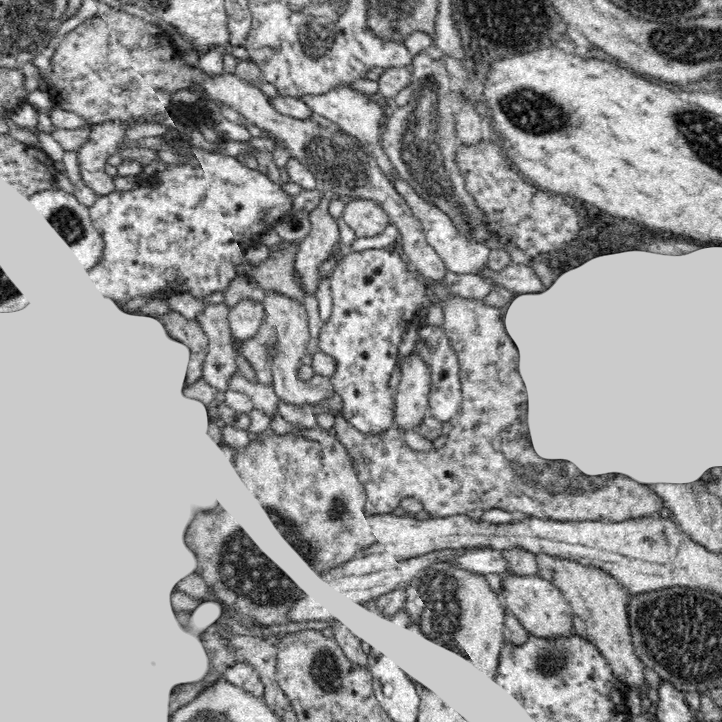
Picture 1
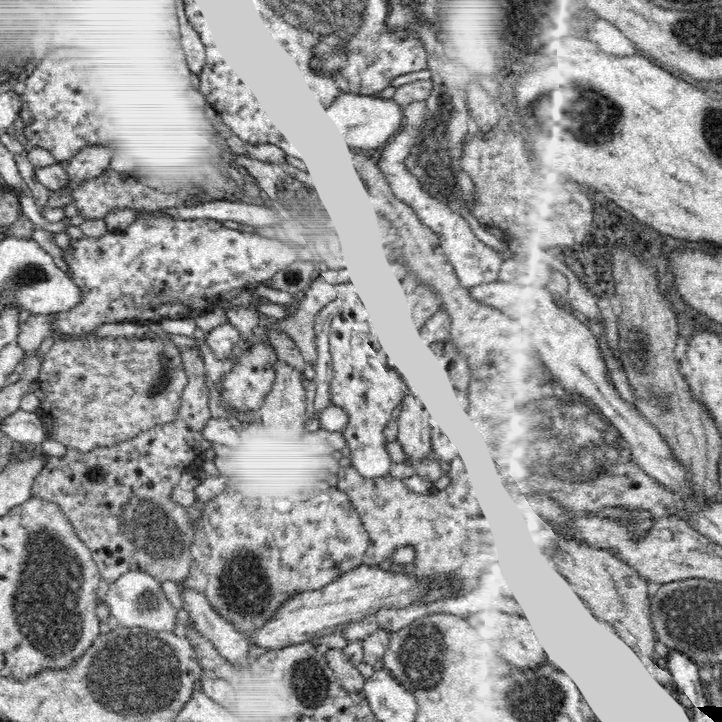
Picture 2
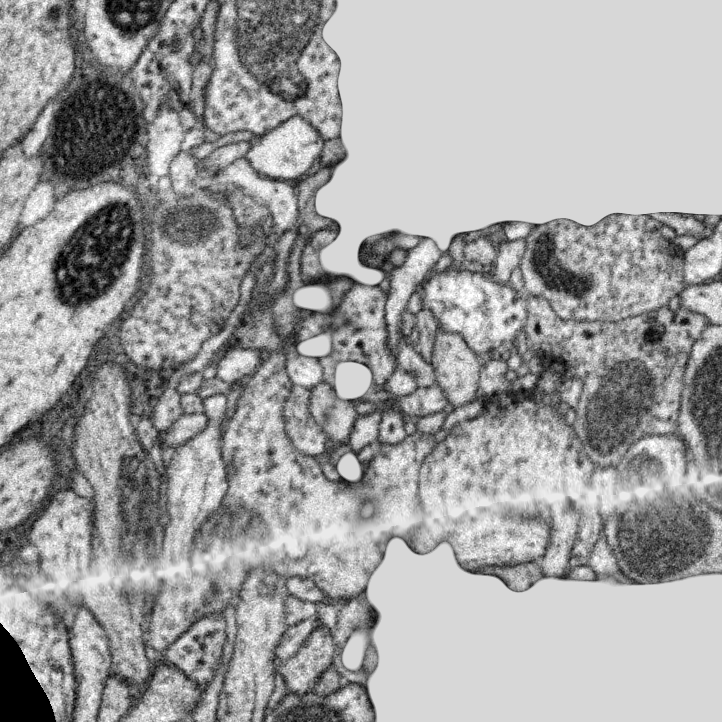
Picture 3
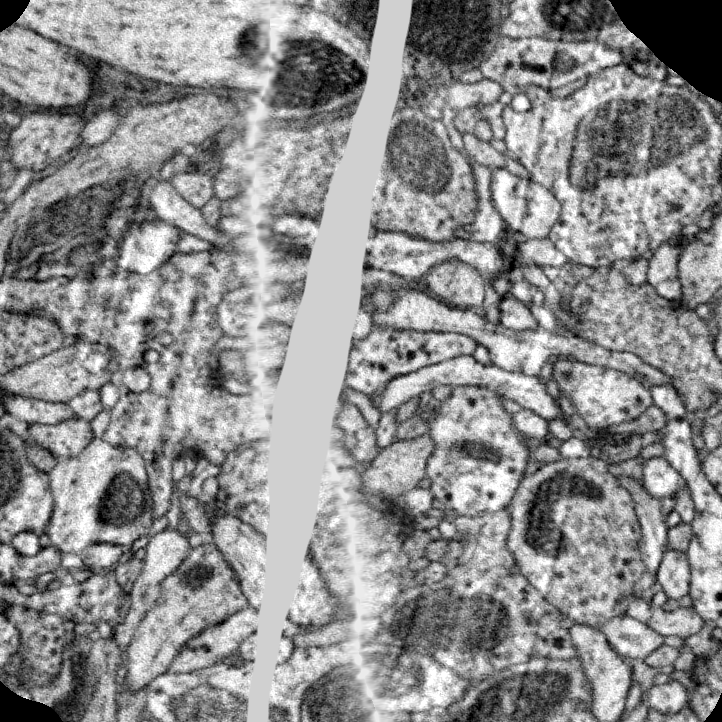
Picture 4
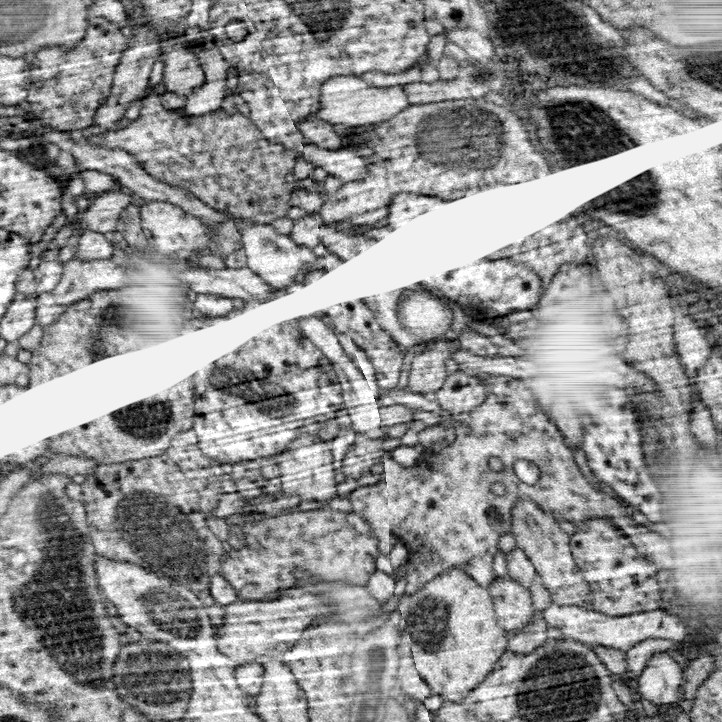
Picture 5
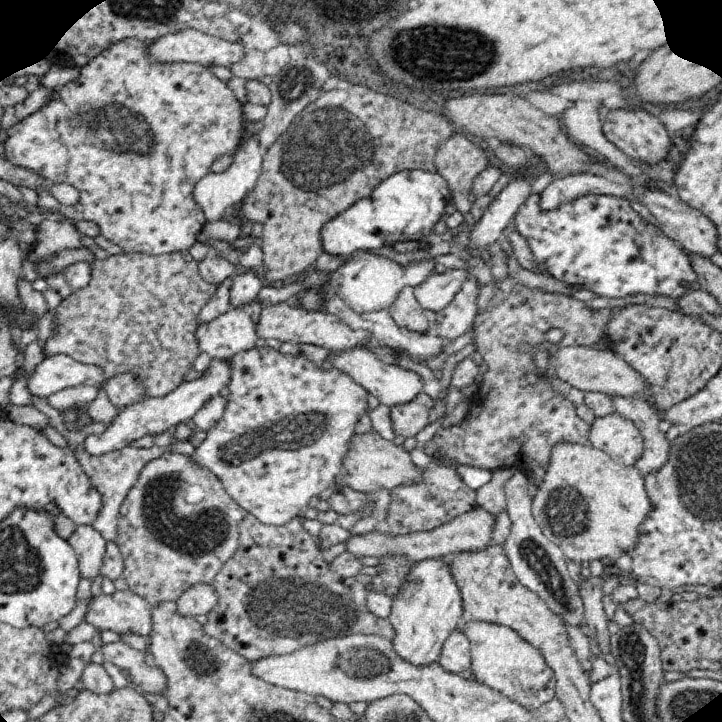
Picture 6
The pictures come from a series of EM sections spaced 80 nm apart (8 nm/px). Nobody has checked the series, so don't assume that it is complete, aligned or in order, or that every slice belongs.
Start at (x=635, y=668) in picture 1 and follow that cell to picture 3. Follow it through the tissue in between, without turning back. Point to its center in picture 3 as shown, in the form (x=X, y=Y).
(x=248, y=685)

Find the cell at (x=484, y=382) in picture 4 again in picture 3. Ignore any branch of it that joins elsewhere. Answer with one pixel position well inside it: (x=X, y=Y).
(x=405, y=280)

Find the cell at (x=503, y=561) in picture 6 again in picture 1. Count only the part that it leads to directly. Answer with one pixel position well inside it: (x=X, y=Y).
(x=338, y=712)

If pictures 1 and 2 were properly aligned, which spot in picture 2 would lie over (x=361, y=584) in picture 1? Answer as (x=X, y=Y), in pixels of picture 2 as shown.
(x=334, y=614)

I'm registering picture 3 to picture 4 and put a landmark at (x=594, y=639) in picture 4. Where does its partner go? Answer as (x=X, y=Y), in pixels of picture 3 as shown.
(x=692, y=295)

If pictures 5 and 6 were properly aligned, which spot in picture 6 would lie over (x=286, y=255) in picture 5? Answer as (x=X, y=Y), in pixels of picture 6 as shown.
(x=232, y=326)

